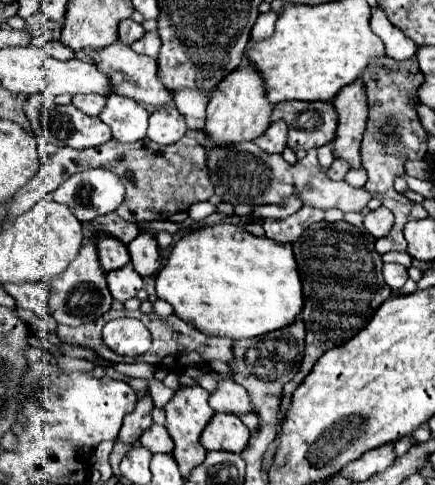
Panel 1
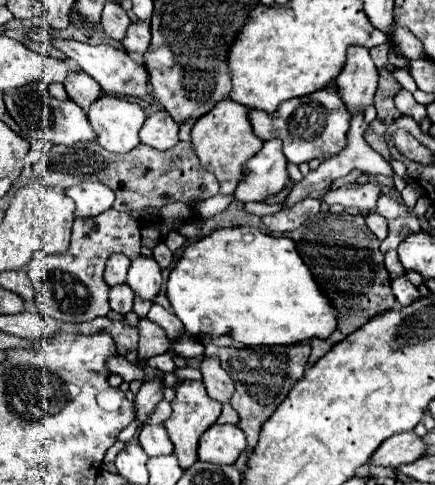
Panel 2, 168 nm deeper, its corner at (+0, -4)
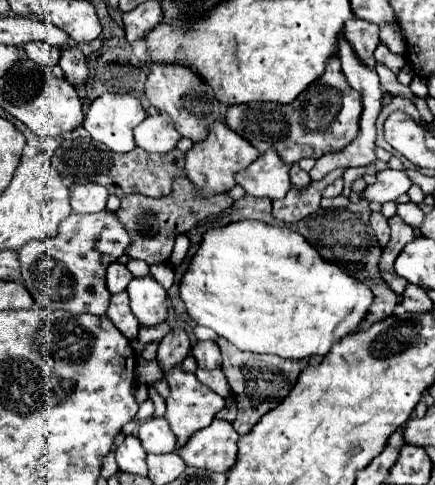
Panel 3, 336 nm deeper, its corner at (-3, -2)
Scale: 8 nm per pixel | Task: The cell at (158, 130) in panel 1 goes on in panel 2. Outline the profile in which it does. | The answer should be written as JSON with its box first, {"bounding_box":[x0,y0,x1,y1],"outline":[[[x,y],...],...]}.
{"bounding_box":[139,110,179,150],"outline":[[[159,110],[145,120],[139,138],[141,144],[147,144],[155,150],[169,150],[179,142],[177,132],[179,132],[179,124],[165,110]]]}

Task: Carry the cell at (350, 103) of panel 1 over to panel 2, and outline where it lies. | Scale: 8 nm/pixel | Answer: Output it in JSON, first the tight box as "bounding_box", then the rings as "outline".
{"bounding_box":[335,46,379,114],"outline":[[[361,46],[349,48],[345,68],[341,70],[341,76],[337,76],[335,84],[339,86],[339,94],[351,114],[365,110],[373,102],[377,80],[379,74],[369,56],[369,50]]]}

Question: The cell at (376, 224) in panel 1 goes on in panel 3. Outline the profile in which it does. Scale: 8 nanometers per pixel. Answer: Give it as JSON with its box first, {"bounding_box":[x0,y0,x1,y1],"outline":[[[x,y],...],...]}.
{"bounding_box":[370,212,390,248],"outline":[[[372,212],[370,216],[370,226],[378,238],[378,244],[384,248],[390,240],[390,226],[388,226],[388,218],[382,212]]]}

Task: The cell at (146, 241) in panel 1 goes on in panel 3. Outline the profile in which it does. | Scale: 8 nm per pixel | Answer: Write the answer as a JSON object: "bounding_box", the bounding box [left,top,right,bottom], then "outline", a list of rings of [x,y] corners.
{"bounding_box":[126,274,168,326],"outline":[[[150,274],[132,278],[126,292],[130,294],[130,306],[142,326],[154,326],[168,318],[168,296],[160,282]]]}

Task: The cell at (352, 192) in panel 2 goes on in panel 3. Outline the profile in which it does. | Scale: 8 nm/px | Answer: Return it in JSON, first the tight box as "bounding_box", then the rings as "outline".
{"bounding_box":[362,170,412,202],"outline":[[[380,170],[378,172],[378,182],[368,184],[362,192],[366,202],[388,202],[388,200],[396,200],[398,196],[406,194],[408,188],[412,186],[412,182],[408,180],[404,170]]]}

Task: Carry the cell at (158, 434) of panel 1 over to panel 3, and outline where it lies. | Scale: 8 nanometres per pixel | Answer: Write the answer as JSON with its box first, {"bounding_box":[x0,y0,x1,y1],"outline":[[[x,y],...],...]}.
{"bounding_box":[138,418,176,454],"outline":[[[150,418],[138,428],[138,438],[146,452],[168,454],[176,450],[176,438],[164,418]]]}

